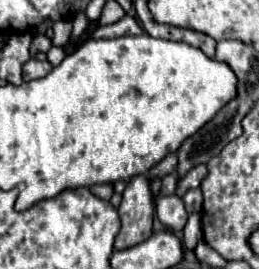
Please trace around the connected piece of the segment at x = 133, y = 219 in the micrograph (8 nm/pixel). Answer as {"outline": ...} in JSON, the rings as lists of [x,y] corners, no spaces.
{"outline":[[[136,175],[126,183],[118,213],[122,227],[114,241],[116,251],[134,247],[152,235],[154,201],[150,193],[150,179],[146,175]]]}

